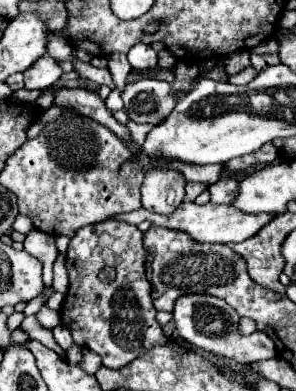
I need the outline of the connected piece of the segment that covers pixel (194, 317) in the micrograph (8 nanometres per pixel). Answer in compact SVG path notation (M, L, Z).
M188 294L178 298L174 306L174 324L178 334L190 342L196 348L202 348L206 352L212 352L216 356L240 362L240 364L252 364L258 360L268 360L276 356L276 346L272 338L266 332L252 332L248 336L242 336L238 330L240 316L222 300L206 294Z

